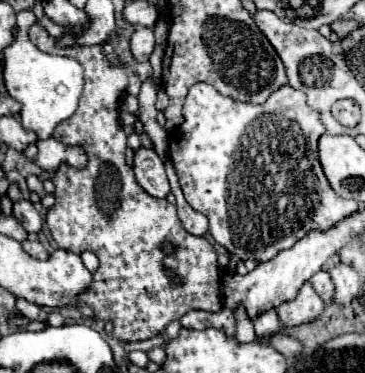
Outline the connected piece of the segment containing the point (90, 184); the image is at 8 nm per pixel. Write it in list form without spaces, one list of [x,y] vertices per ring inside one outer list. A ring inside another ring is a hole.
[[[38,23],[30,27],[30,41],[44,53],[78,59],[84,67],[80,105],[70,119],[58,123],[52,137],[66,145],[84,145],[90,161],[84,169],[68,165],[56,169],[52,177],[56,203],[46,215],[50,233],[60,249],[76,255],[92,251],[100,259],[100,267],[92,275],[90,287],[78,295],[78,301],[86,303],[96,319],[112,321],[112,335],[124,343],[160,335],[168,323],[180,319],[188,311],[220,311],[220,269],[214,247],[204,237],[190,235],[182,227],[172,203],[146,195],[138,185],[132,167],[126,165],[124,153],[128,145],[118,111],[122,93],[128,87],[126,69],[110,65],[104,59],[100,45],[56,47],[56,39]],[[164,243],[170,243],[174,251],[164,253]]]

